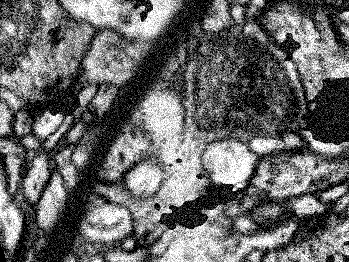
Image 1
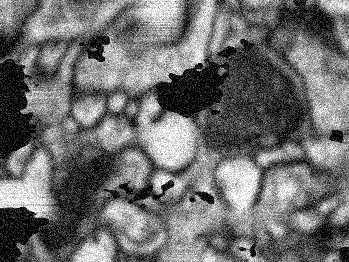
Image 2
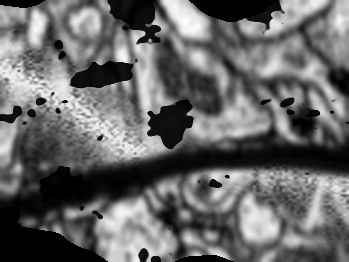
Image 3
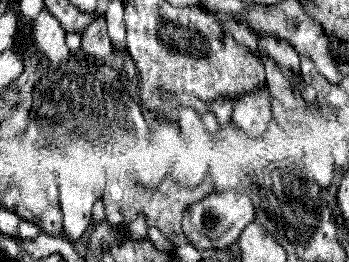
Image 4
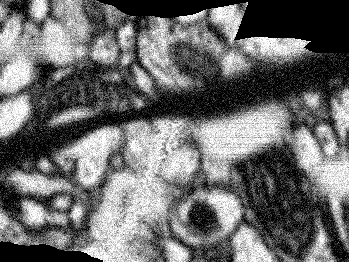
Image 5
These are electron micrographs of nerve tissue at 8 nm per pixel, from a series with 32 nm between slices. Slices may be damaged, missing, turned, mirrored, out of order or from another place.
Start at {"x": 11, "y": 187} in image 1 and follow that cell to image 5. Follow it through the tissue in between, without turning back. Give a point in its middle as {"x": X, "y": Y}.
{"x": 344, "y": 109}

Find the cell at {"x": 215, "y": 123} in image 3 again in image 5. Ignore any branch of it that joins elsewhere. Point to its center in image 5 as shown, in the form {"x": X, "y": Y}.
{"x": 191, "y": 67}

